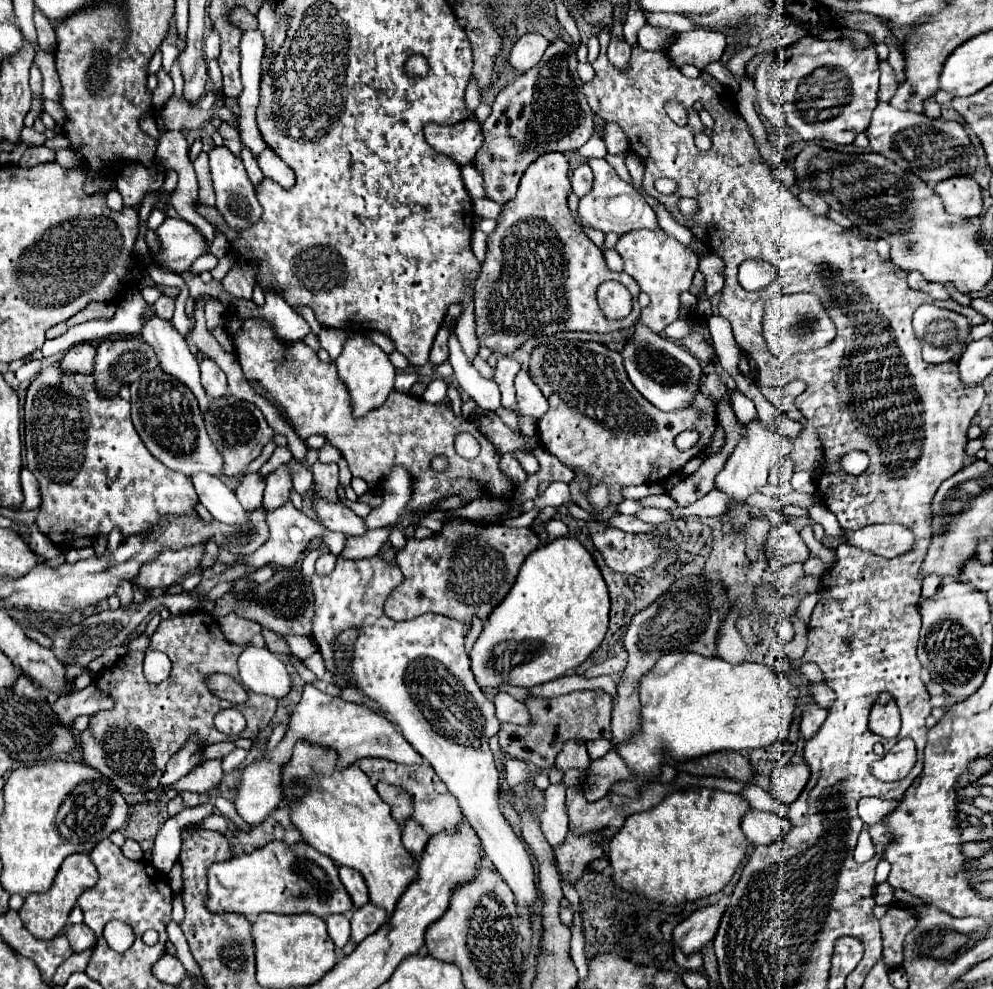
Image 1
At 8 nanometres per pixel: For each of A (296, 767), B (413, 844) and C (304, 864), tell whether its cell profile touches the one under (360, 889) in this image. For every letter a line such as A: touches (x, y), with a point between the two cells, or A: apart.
A: touches (362, 877)
B: apart
C: touches (344, 887)

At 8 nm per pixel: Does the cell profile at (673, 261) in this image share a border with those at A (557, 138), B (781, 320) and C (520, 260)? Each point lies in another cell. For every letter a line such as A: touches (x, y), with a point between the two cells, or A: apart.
A: apart
B: apart
C: touches (633, 278)

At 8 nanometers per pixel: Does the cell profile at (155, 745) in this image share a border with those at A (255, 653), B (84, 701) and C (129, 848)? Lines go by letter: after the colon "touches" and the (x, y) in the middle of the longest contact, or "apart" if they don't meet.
A: touches (237, 664)
B: touches (104, 693)
C: apart

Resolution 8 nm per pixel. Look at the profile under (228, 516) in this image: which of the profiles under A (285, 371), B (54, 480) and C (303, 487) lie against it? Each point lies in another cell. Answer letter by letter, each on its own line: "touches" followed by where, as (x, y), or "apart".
A: apart
B: touches (194, 489)
C: apart

